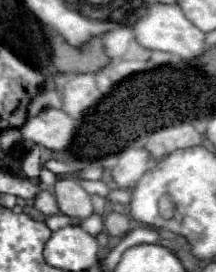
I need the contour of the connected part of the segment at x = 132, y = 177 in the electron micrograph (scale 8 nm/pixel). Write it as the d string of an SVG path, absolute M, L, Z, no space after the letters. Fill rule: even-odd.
M128 148L120 152L116 166L110 170L110 176L118 188L134 188L148 166L148 152L144 152L142 148Z

